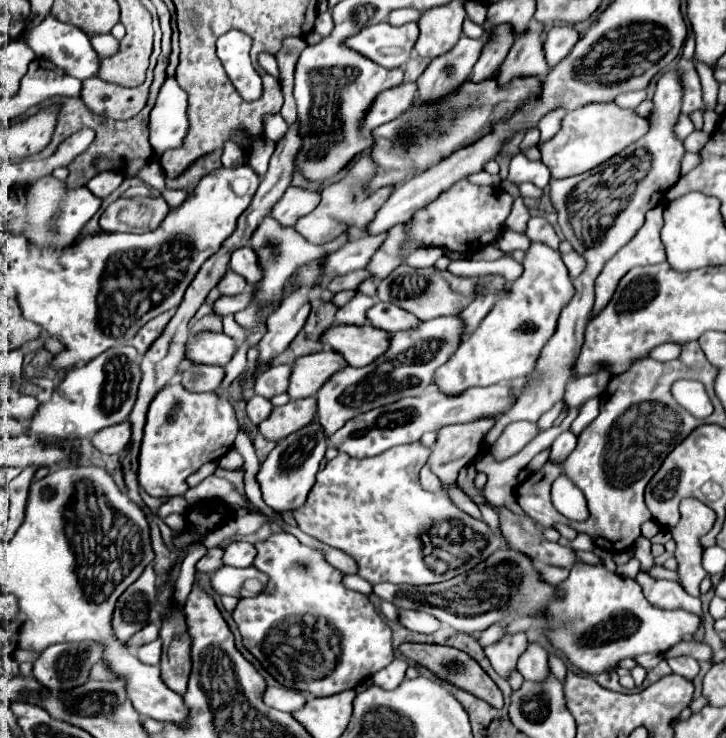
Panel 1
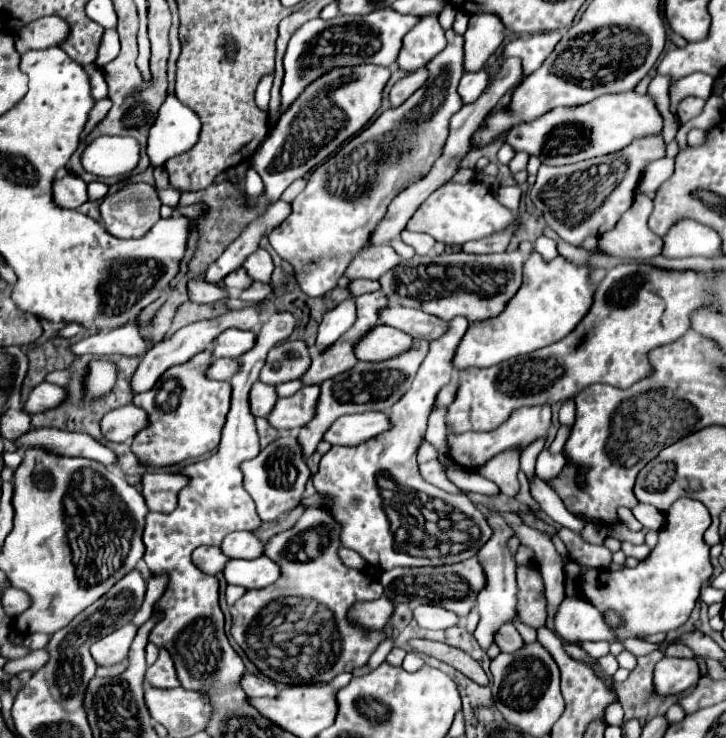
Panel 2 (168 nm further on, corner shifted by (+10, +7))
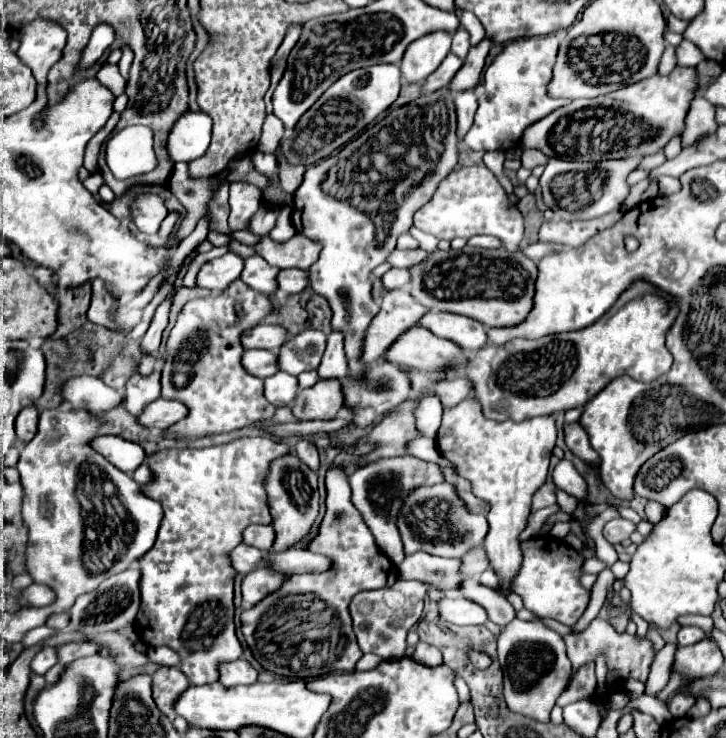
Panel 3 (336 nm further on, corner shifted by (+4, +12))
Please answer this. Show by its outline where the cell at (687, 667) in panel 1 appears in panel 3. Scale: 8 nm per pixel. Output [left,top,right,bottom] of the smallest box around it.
[677,626,705,646]

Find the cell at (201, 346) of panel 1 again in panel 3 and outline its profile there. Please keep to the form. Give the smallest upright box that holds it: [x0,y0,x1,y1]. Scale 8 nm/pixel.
[243,324,287,350]

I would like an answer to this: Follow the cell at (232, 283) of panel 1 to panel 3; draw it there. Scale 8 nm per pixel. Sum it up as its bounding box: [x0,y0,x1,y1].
[241,254,279,294]

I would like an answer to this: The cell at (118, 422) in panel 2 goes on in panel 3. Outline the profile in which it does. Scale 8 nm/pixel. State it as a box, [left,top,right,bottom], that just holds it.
[139,398,189,430]

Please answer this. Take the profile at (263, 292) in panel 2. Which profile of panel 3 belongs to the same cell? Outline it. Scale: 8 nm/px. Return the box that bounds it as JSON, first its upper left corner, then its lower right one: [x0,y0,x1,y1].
[279,268,309,294]

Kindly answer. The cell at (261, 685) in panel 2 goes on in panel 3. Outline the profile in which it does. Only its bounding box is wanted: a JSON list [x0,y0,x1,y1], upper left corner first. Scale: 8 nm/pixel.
[219,658,257,688]

